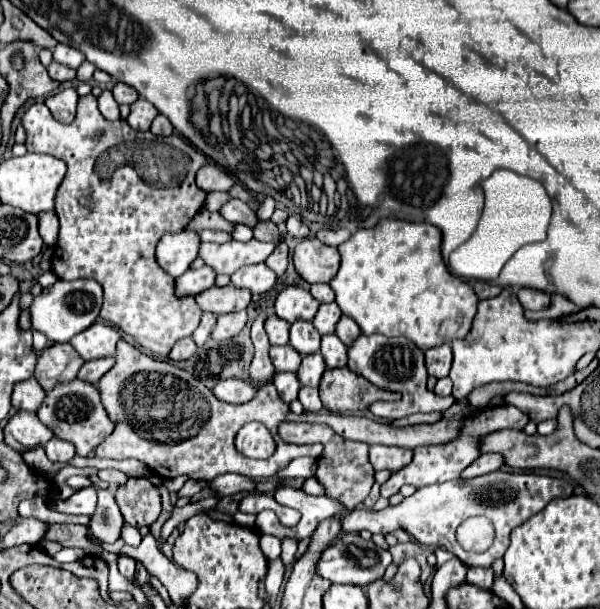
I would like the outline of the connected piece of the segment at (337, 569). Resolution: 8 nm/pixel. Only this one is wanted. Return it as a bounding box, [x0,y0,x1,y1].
[315,533,389,587]

